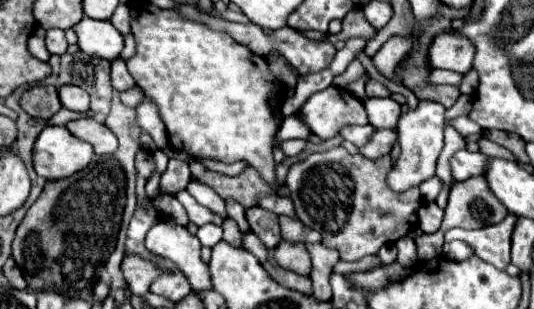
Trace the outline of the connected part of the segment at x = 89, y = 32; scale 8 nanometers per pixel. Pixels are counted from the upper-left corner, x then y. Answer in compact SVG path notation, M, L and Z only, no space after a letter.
M86 18L80 20L80 24L74 26L78 34L78 46L88 56L104 58L104 60L116 60L124 48L124 36L112 26L112 22L106 20L92 20Z

